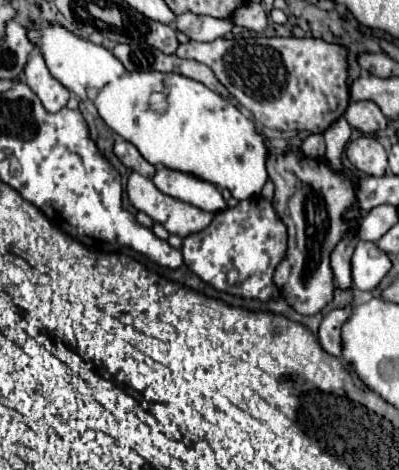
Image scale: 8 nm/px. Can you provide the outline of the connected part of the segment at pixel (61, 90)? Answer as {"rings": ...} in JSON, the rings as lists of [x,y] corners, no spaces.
{"rings":[[[37,54],[27,62],[25,80],[27,80],[27,86],[39,96],[45,110],[59,112],[67,104],[69,90],[51,76],[43,60],[43,54]]]}

